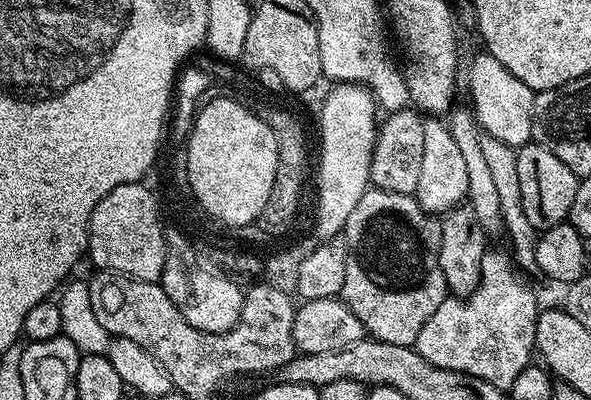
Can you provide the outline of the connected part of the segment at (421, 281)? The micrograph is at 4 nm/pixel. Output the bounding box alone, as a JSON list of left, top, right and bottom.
[342,188,449,347]

